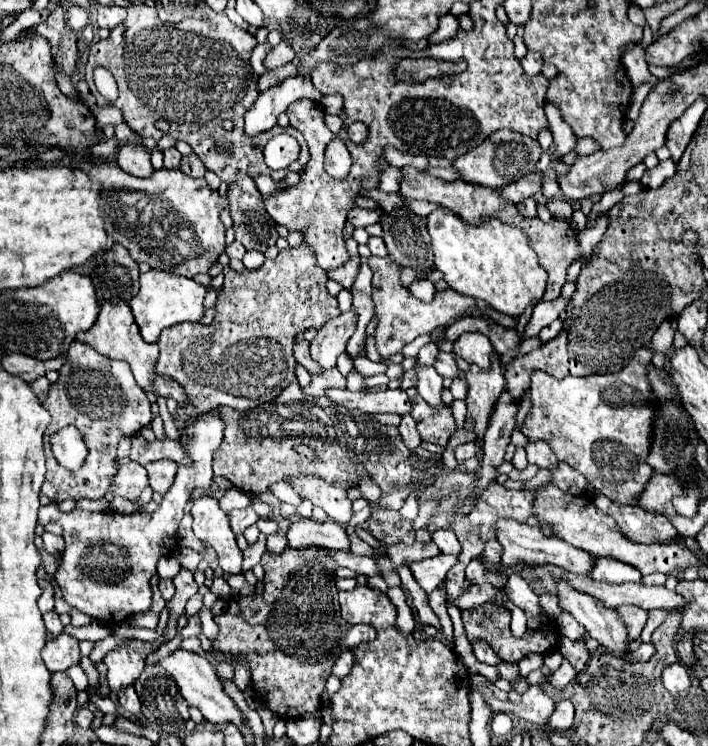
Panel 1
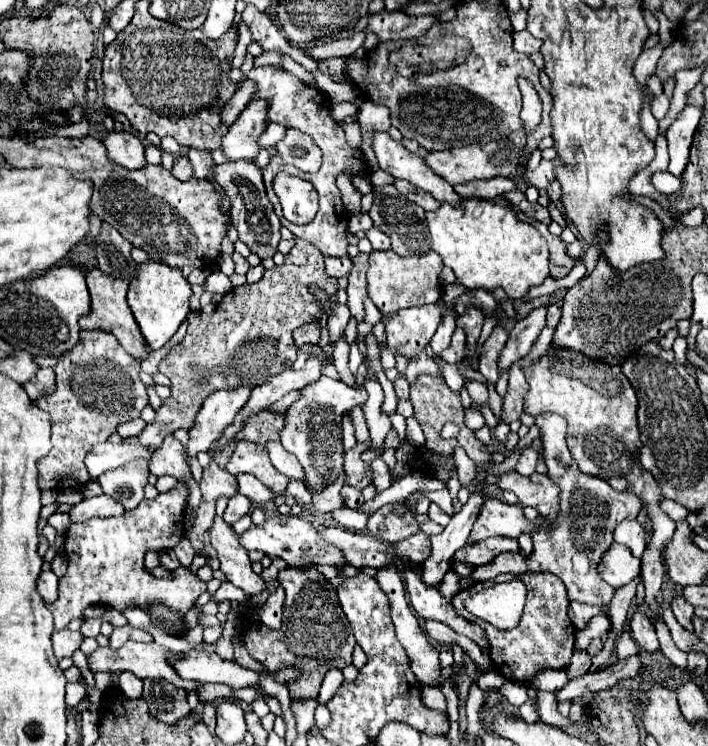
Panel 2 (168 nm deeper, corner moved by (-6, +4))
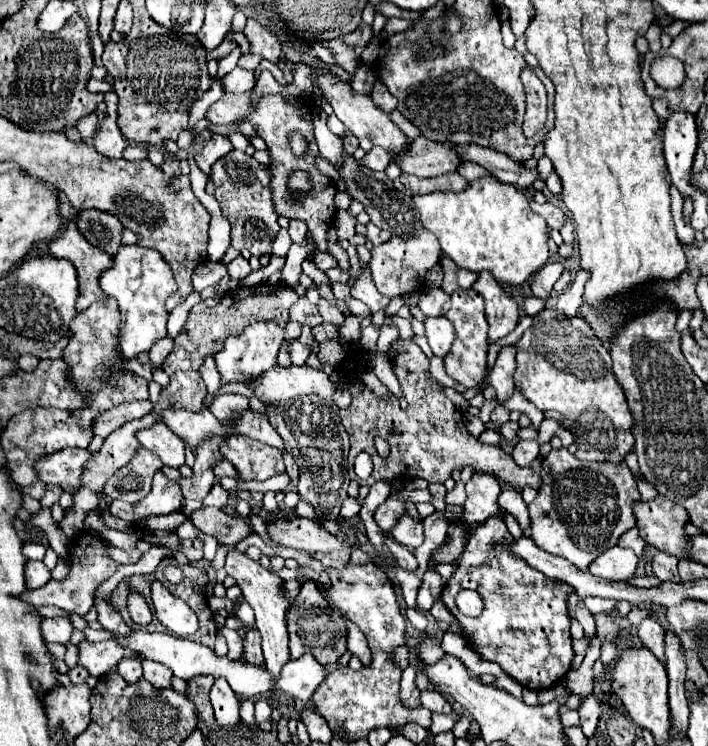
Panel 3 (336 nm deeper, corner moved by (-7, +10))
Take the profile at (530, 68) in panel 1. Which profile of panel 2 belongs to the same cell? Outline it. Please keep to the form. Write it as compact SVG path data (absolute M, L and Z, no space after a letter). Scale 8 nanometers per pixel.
M523 30L523 32L515 32L513 36L515 36L515 38L513 38L513 48L515 48L517 52L531 56L531 54L535 54L535 52L541 50L541 40L533 38L527 30Z

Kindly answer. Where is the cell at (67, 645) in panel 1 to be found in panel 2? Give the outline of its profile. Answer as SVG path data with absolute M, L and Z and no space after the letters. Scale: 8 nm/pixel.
M69 628L53 632L53 652L55 652L55 656L59 660L61 658L71 658L73 652L79 650L81 642L83 642L83 634L81 632L73 632Z

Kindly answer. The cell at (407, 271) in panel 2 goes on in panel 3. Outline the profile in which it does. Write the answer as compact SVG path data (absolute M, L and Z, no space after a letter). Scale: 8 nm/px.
M422 228L416 236L404 240L404 238L390 238L386 244L374 246L372 248L372 260L370 260L370 270L374 284L378 292L386 298L402 296L408 292L420 292L424 290L424 276L426 272L438 264L440 258L440 244L432 232Z

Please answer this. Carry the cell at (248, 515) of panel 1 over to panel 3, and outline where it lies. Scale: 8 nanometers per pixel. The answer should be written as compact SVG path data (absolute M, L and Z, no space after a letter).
M216 484L210 492L208 492L208 496L202 500L204 502L204 506L216 506L216 508L226 508L226 502L228 502L228 492L220 486L220 484Z

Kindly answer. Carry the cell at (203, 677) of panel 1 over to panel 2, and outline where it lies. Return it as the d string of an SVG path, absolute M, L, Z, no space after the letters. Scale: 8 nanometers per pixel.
M127 642L123 644L119 650L111 650L107 648L97 648L91 656L89 656L89 668L93 672L133 672L137 678L163 678L167 682L171 682L177 688L183 688L187 692L197 692L203 682L183 682L183 678L179 678L179 674L175 674L175 670L171 670L171 666L167 666L167 654L175 654L175 658L179 658L179 652L175 650L167 650L165 646L159 644L141 644L141 642Z

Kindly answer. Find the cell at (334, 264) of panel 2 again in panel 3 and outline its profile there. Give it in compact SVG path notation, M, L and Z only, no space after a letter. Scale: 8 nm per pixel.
M320 250L314 254L314 264L316 264L316 268L322 270L322 272L326 272L326 270L338 266L336 258L332 258L328 252L320 252Z

